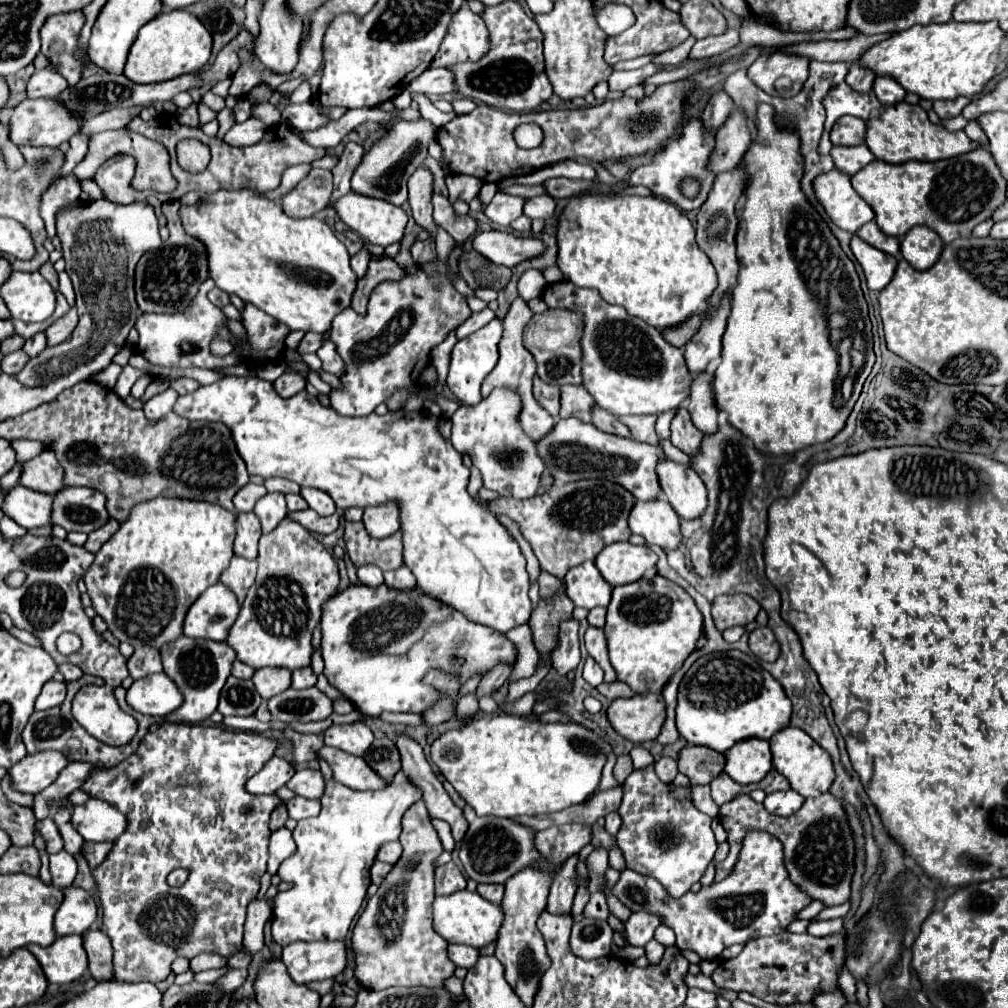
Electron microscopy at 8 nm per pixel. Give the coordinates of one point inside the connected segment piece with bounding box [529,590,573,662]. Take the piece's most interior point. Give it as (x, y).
(544, 621)

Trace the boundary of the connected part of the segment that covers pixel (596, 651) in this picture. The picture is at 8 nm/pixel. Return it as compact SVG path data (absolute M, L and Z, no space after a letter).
M589 626L587 632L585 632L585 648L587 652L595 658L595 662L605 670L605 684L611 684L617 680L617 674L609 662L609 656L607 656L607 644L605 644L605 636L603 636L603 630L599 628L593 628Z

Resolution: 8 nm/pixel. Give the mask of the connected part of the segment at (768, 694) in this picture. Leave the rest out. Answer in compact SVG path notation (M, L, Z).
M739 650L699 658L679 686L677 730L689 744L725 752L747 738L769 740L787 728L789 720L791 700L783 692L783 686L765 672L757 660Z

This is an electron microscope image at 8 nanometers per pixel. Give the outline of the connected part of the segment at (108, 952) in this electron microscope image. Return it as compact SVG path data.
M93 930L83 934L83 944L89 956L89 972L97 982L113 980L113 948L107 934Z

